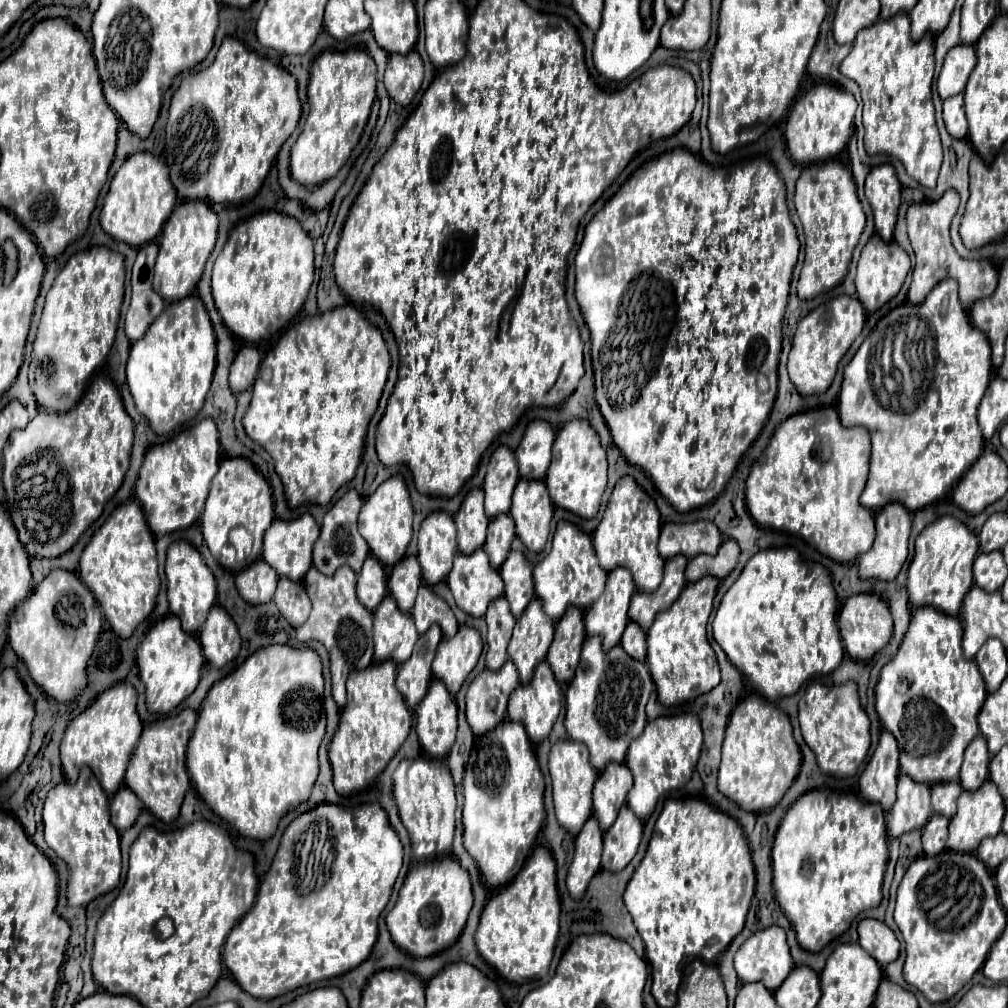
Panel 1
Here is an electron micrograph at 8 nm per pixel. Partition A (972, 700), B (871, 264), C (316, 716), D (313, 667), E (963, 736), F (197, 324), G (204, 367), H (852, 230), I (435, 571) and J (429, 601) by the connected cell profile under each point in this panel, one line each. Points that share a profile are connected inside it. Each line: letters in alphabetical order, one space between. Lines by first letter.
A E
B
C D
F G
H
I
J

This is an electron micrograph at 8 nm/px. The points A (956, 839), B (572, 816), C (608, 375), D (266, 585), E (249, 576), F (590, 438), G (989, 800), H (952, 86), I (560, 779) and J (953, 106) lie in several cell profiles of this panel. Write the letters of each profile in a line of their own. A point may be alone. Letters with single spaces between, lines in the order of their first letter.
A G
B I
C
D E
F
H
J

